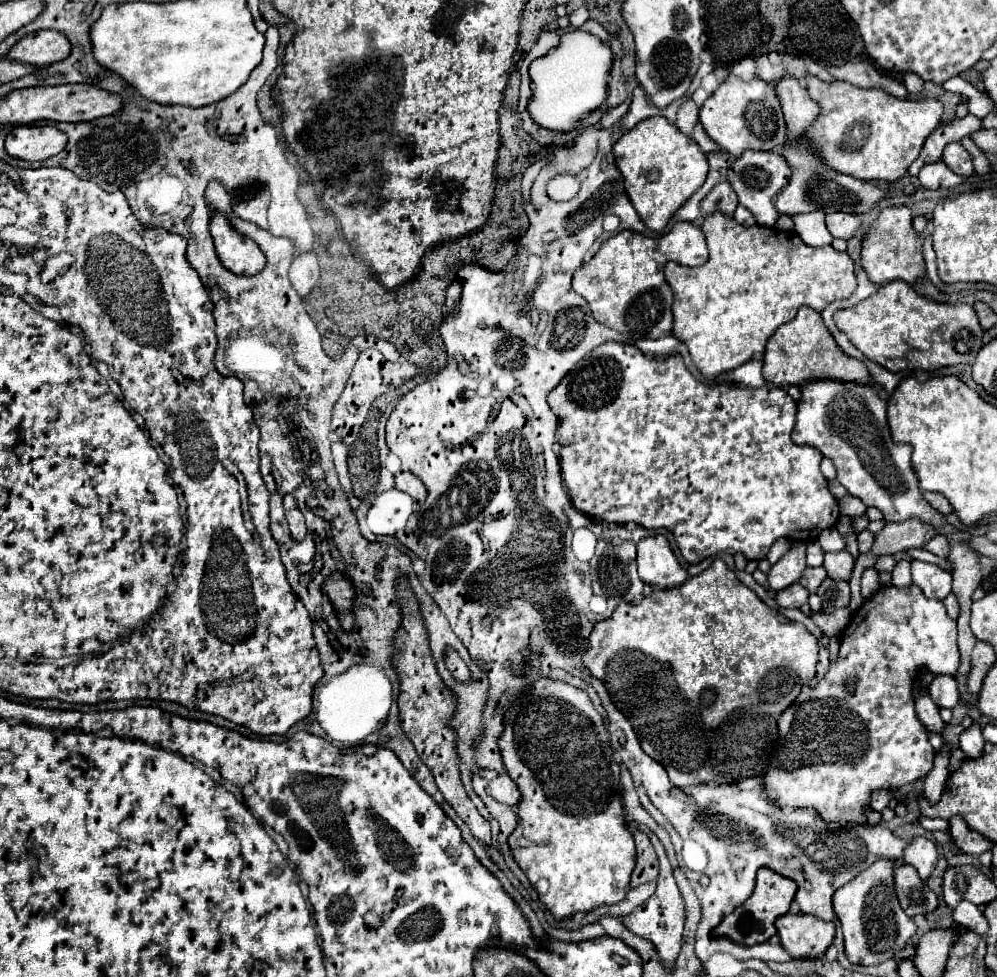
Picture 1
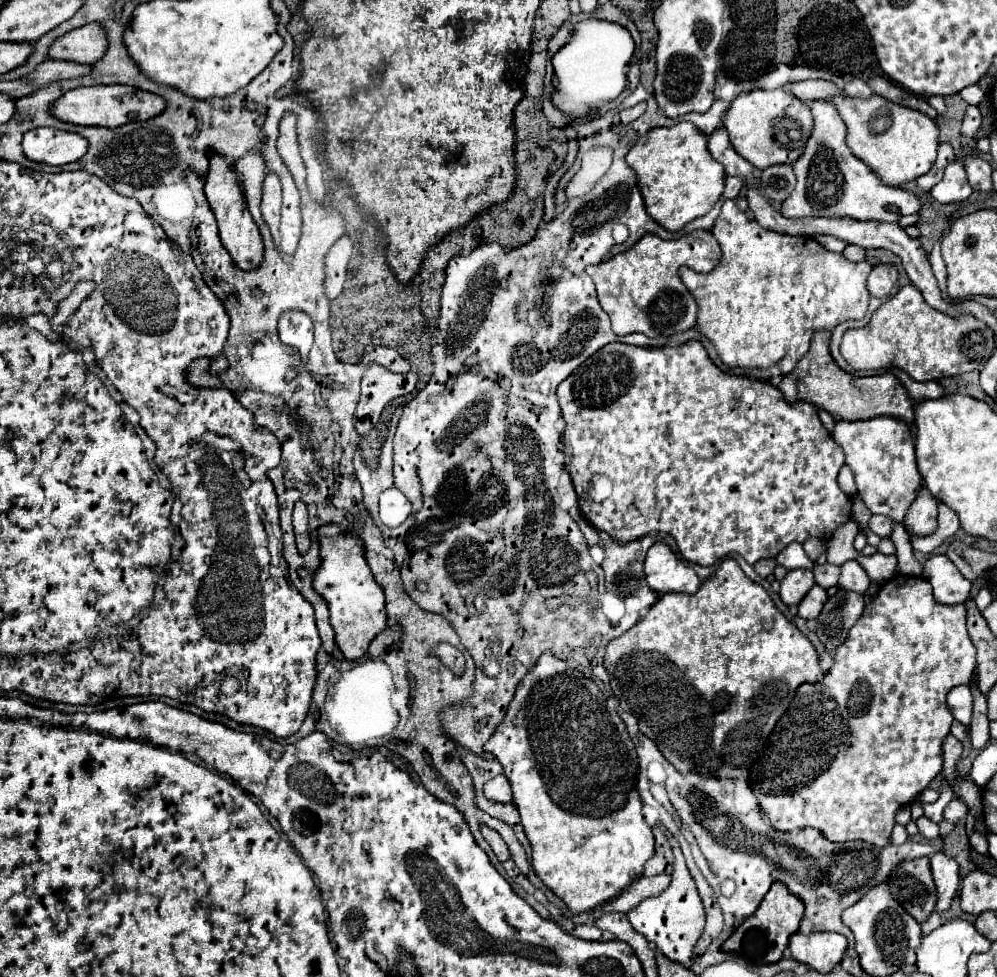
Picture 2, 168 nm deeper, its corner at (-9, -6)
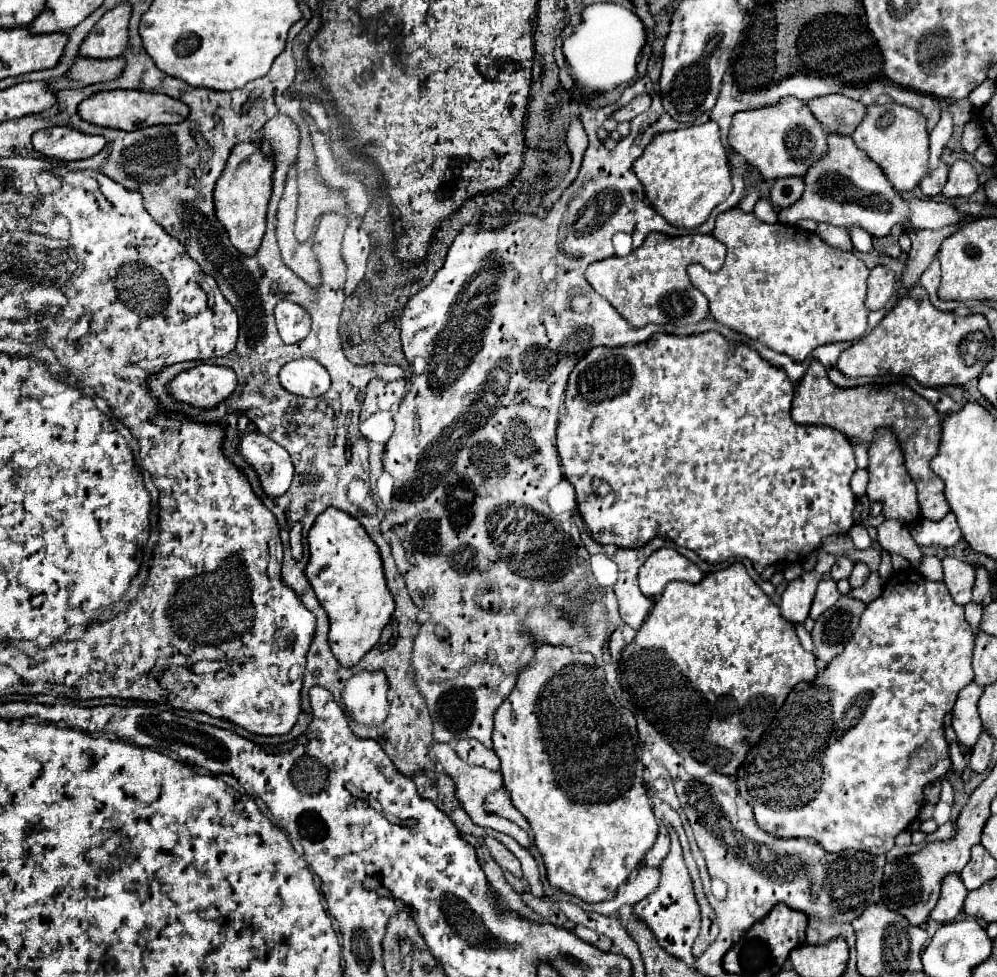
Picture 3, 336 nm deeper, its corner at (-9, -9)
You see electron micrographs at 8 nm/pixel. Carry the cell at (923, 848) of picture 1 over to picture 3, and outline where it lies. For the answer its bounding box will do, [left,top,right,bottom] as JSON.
[930,874,968,922]

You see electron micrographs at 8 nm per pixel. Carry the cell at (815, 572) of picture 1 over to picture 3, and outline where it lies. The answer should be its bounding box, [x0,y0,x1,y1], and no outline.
[830,558,854,582]

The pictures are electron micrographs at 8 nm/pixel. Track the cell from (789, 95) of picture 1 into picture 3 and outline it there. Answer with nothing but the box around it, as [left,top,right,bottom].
[778,134,964,236]

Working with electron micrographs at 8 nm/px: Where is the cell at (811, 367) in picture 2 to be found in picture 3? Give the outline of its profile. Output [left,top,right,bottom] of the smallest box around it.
[792,360,950,520]

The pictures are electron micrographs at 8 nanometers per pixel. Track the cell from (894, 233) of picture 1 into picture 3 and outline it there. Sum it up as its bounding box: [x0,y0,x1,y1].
[866,266,894,310]

